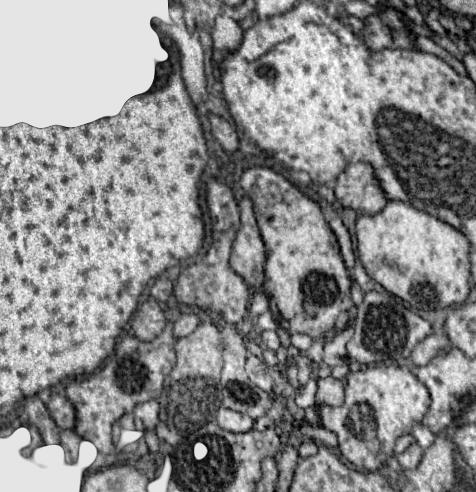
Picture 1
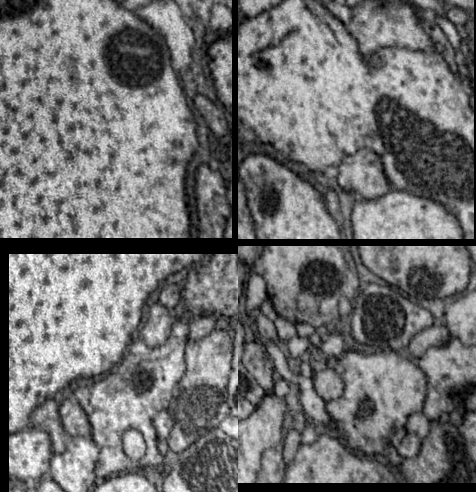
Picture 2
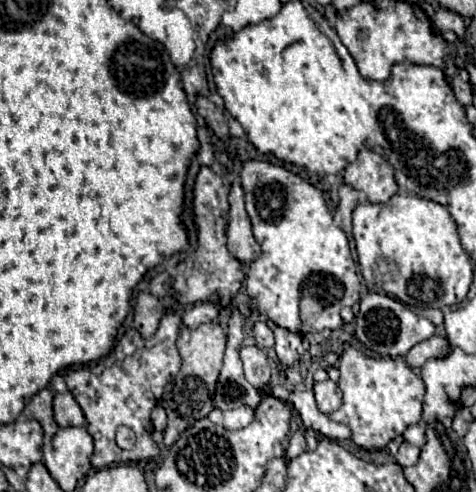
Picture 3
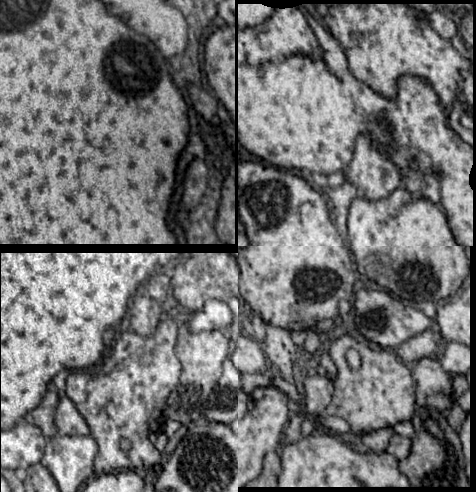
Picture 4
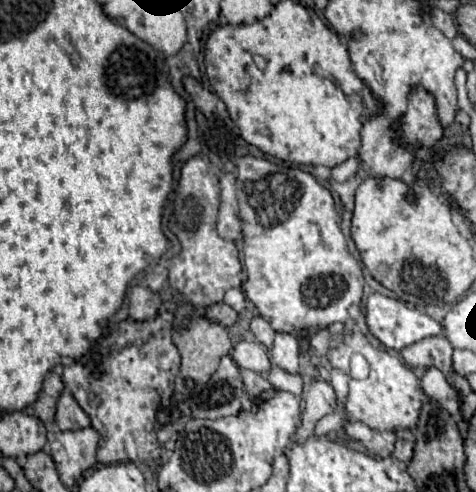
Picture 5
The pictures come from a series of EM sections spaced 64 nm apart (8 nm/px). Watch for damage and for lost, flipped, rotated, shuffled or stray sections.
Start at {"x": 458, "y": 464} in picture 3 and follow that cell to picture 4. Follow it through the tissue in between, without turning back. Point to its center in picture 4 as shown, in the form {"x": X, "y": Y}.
{"x": 436, "y": 466}

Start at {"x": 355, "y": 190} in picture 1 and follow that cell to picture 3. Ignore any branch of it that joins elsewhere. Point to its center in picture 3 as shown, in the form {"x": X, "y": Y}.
{"x": 373, "y": 175}

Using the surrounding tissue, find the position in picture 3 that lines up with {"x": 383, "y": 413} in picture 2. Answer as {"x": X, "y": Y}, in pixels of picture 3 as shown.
{"x": 383, "y": 423}

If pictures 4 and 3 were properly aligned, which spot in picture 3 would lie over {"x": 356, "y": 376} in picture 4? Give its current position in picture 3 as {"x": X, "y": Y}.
{"x": 363, "y": 382}

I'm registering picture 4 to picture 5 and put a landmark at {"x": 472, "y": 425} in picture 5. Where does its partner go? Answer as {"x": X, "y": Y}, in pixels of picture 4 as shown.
{"x": 465, "y": 419}

